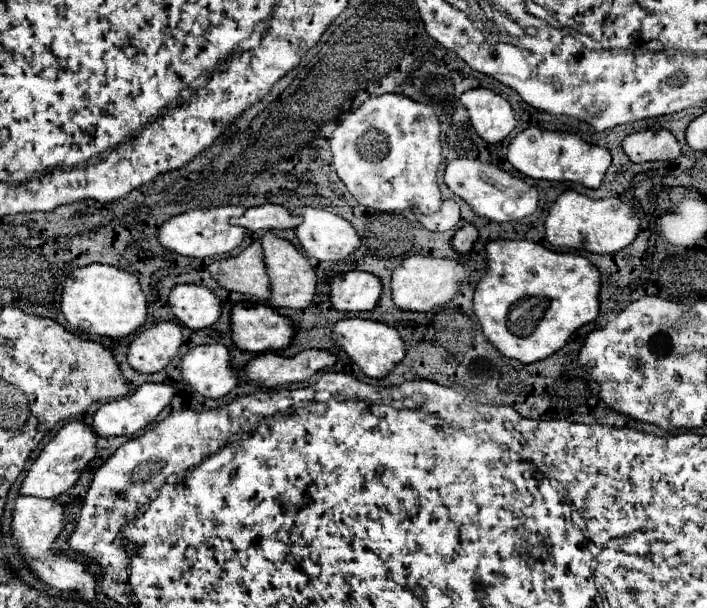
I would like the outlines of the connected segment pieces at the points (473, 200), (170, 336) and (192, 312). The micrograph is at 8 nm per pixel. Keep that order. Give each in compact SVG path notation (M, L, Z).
M468 158L452 160L444 170L444 182L480 218L486 218L490 222L500 224L500 222L520 220L520 218L532 216L538 208L538 192L530 184L526 184L520 176L512 176L500 170L498 166L486 164L480 160L468 160Z
M160 322L142 330L128 346L128 364L142 372L152 374L168 366L182 346L182 330L176 322Z
M178 284L168 294L172 314L188 328L200 330L212 326L220 316L220 300L204 286Z

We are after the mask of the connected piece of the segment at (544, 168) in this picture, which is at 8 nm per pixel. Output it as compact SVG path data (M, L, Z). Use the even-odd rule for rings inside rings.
M526 128L522 130L508 146L506 154L508 162L524 176L530 178L542 178L542 180L566 180L576 182L586 188L598 188L608 166L610 166L610 152L600 146L586 144L582 138L572 134L558 134L558 132L546 132L540 128Z

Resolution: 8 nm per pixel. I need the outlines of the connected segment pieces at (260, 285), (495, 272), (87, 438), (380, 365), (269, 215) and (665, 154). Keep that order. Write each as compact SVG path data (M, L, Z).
M252 242L238 256L212 262L208 272L228 292L240 292L260 300L270 298L270 280L262 260L260 242Z
M494 240L494 242L488 242L488 244L486 244L486 270L484 270L480 282L476 284L476 290L474 290L474 314L476 314L476 318L478 318L480 324L482 324L484 336L486 336L506 358L520 360L522 364L532 364L532 362L542 360L542 358L548 358L550 354L554 354L556 350L560 350L560 348L568 342L568 338L572 336L574 330L578 330L580 326L596 320L596 316L598 316L598 290L600 290L600 272L596 270L594 264L590 264L590 262L588 262L584 256L580 256L580 254L554 252L554 250L548 250L548 248L544 248L542 244L530 242L530 240Z
M68 422L60 428L60 432L42 448L40 456L32 462L22 486L20 496L38 496L38 498L56 498L64 494L96 456L96 436L84 422Z
M344 318L334 324L332 340L370 378L386 376L390 372L390 368L404 358L404 342L400 340L398 332L382 322L372 322L372 320L364 320L364 318Z
M264 204L264 206L254 206L236 220L242 228L256 232L256 230L286 230L286 228L296 228L300 224L300 218L290 216L290 212L284 206L278 204Z
M644 130L628 134L622 148L632 162L674 160L680 154L680 144L668 130Z

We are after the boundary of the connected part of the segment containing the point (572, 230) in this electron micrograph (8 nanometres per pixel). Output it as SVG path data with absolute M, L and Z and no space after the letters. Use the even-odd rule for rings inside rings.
M566 190L548 210L544 228L546 228L546 240L552 246L568 246L576 250L584 248L596 254L614 254L634 242L640 230L640 218L622 200L616 198L590 200L588 196L582 196L574 190Z

